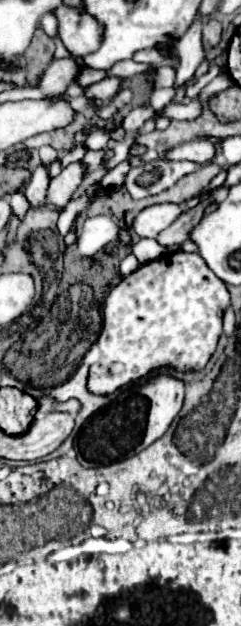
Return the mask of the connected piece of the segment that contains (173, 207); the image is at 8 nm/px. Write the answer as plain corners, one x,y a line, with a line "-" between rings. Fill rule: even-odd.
206,195
202,197
192,197
180,205
176,203
164,203
164,205
152,205
152,207
146,207
144,211
138,213
138,217
134,219
134,225
132,229
136,231
136,235
140,239
144,237
150,237
150,239
156,239
158,233
162,229
166,229
176,217
180,217
184,211
188,211
190,207
194,207
200,199
204,199

